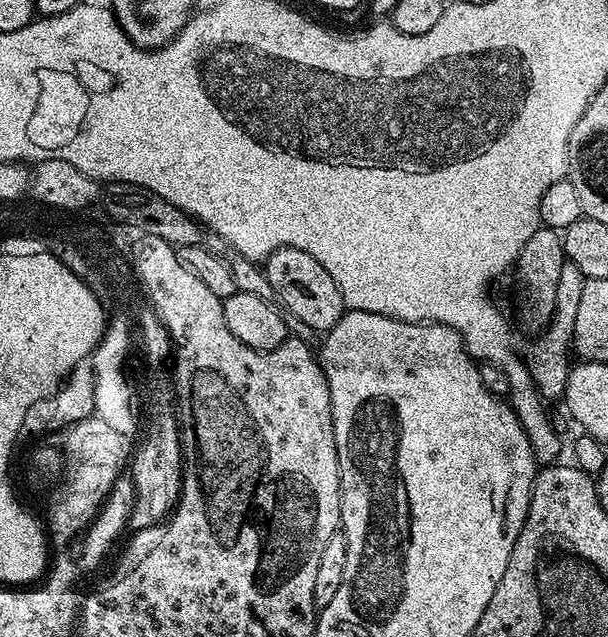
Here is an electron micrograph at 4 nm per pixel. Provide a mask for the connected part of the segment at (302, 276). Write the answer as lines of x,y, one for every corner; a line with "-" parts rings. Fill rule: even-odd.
281,247
266,258
264,270
277,302
287,312
290,310
304,326
325,333
342,320
344,314
342,290
336,285
336,281
332,281
332,277
328,277
328,269
324,269
324,265
320,265
320,261
312,257
312,253
304,249

